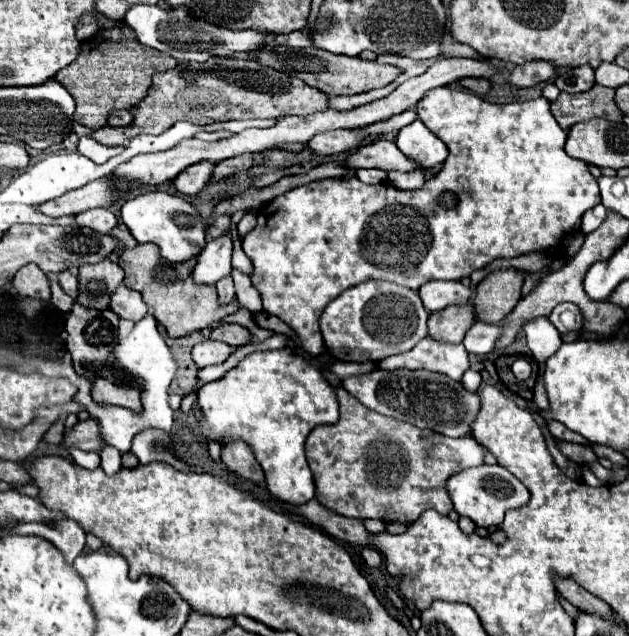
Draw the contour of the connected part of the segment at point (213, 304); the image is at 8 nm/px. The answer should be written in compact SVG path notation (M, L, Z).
M138 244L132 250L126 248L120 254L118 264L126 272L124 284L142 294L142 300L146 302L148 308L152 308L154 318L162 326L166 326L166 332L172 338L182 338L182 336L186 336L194 330L204 330L210 324L222 320L224 316L228 316L228 314L232 314L240 308L240 304L220 306L218 304L218 292L216 292L214 286L192 284L190 272L196 264L196 258L182 262L182 264L168 264L158 256L156 244Z

